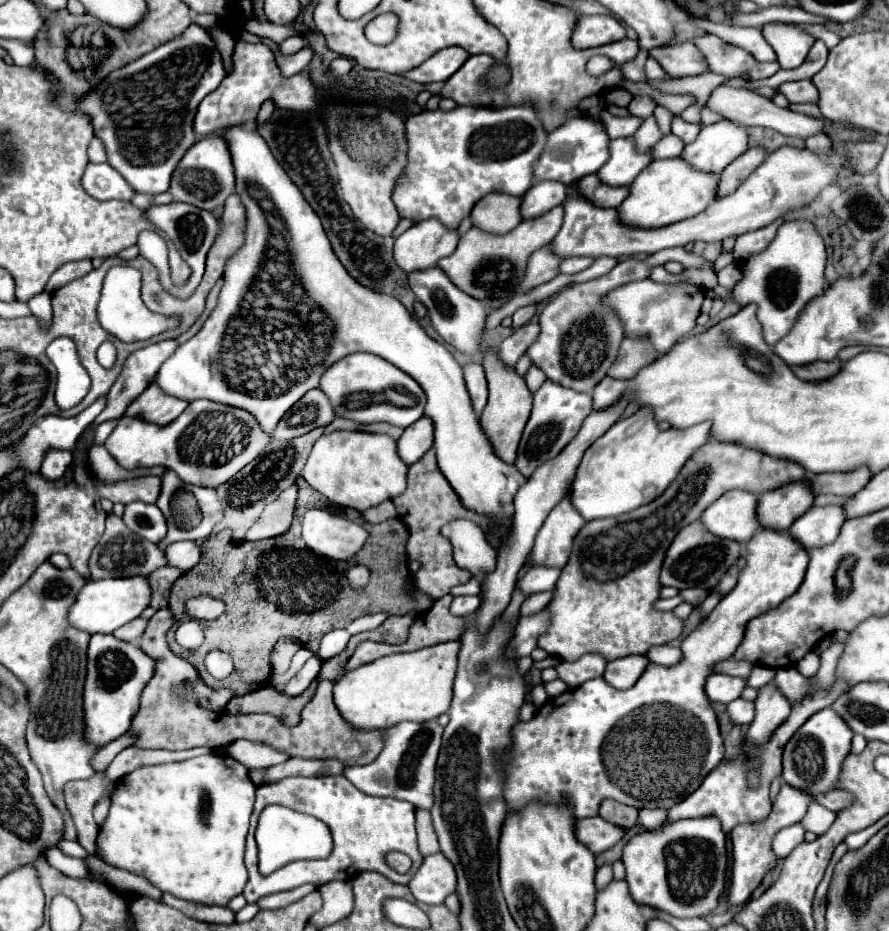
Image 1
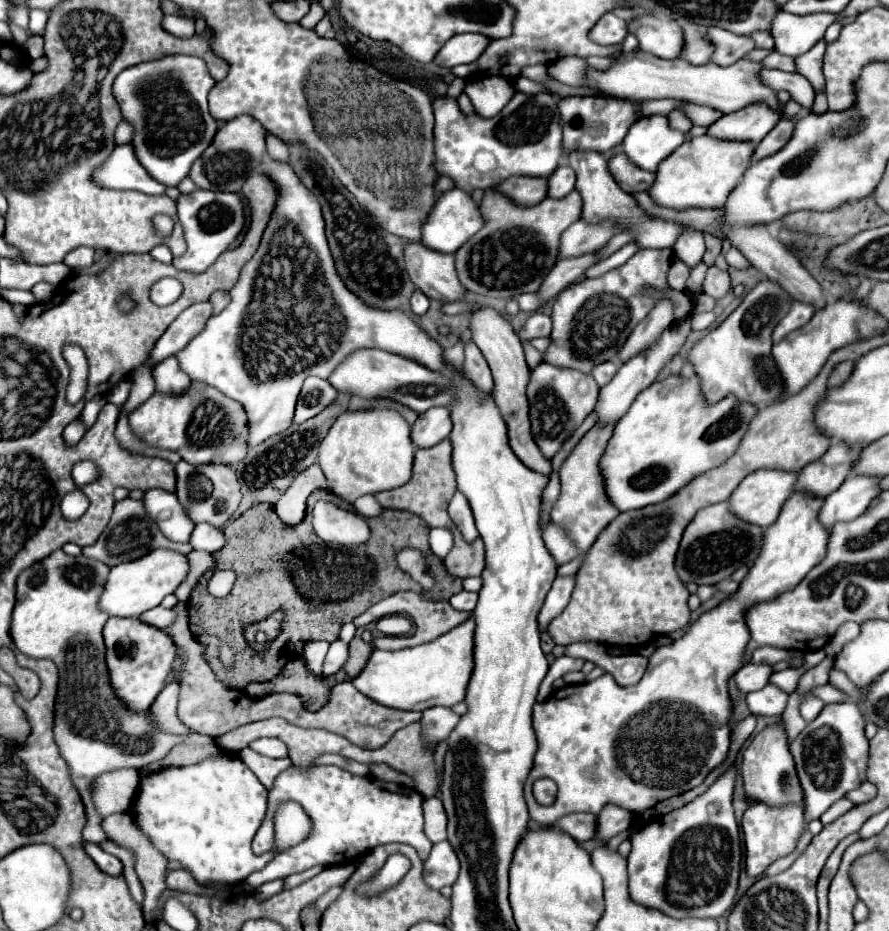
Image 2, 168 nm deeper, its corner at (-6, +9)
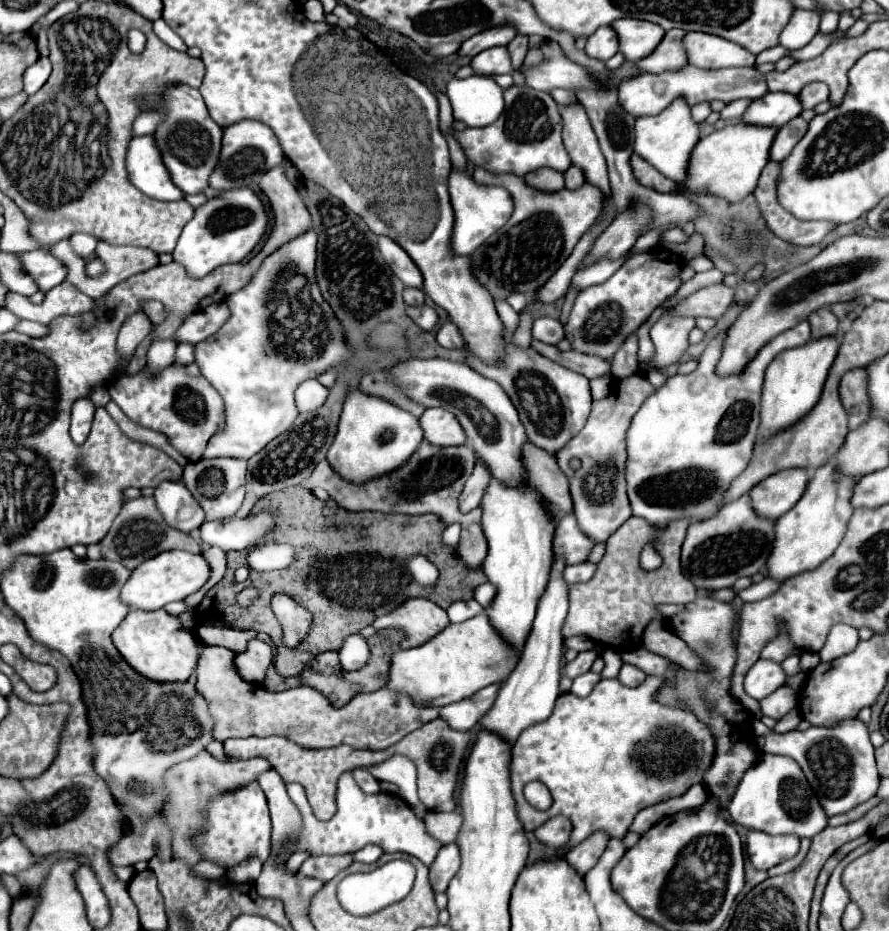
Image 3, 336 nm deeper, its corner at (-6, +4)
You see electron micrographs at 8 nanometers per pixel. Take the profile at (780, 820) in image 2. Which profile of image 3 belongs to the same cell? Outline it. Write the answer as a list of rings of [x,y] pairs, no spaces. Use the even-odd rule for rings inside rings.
[[[749,831],[747,835],[747,853],[755,869],[771,869],[799,851],[799,837],[771,837],[767,833]]]

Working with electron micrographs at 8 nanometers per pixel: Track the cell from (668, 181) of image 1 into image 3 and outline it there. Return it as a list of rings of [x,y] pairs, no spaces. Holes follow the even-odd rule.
[[[743,121],[725,125],[715,133],[703,137],[689,161],[689,177],[683,187],[695,193],[711,193],[727,201],[741,201],[757,187],[763,167],[769,163],[769,151],[777,135],[775,127],[749,125]]]

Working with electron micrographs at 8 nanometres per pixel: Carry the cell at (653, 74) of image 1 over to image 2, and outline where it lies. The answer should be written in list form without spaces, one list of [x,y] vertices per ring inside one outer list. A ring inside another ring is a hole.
[[[637,52],[637,54],[621,54],[619,60],[605,72],[599,72],[595,68],[589,68],[589,84],[591,88],[597,88],[605,94],[617,96],[617,98],[631,98],[631,100],[649,100],[649,98],[675,98],[685,100],[691,104],[701,104],[715,108],[723,114],[737,112],[749,104],[767,104],[769,108],[783,114],[783,104],[779,102],[773,88],[761,82],[759,62],[749,60],[737,60],[731,66],[717,66],[717,64],[703,64],[695,66],[687,60],[663,60],[649,52]]]

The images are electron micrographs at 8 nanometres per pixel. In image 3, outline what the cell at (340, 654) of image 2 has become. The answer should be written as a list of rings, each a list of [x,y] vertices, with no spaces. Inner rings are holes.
[[[363,635],[347,637],[347,641],[343,643],[343,649],[339,651],[341,665],[347,671],[361,669],[363,665],[367,665],[369,657],[371,657],[371,649],[369,649],[369,643],[367,643],[367,639]]]

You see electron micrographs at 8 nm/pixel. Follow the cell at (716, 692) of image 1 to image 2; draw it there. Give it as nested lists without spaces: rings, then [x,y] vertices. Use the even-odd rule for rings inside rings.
[[[745,664],[739,672],[733,674],[733,680],[741,692],[755,692],[763,686],[767,686],[767,680],[771,676],[771,666],[765,664]]]

